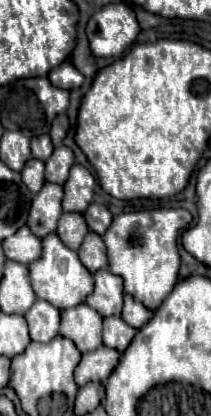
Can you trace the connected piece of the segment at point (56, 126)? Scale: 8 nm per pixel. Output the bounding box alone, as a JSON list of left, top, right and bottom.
[50,114,70,148]

